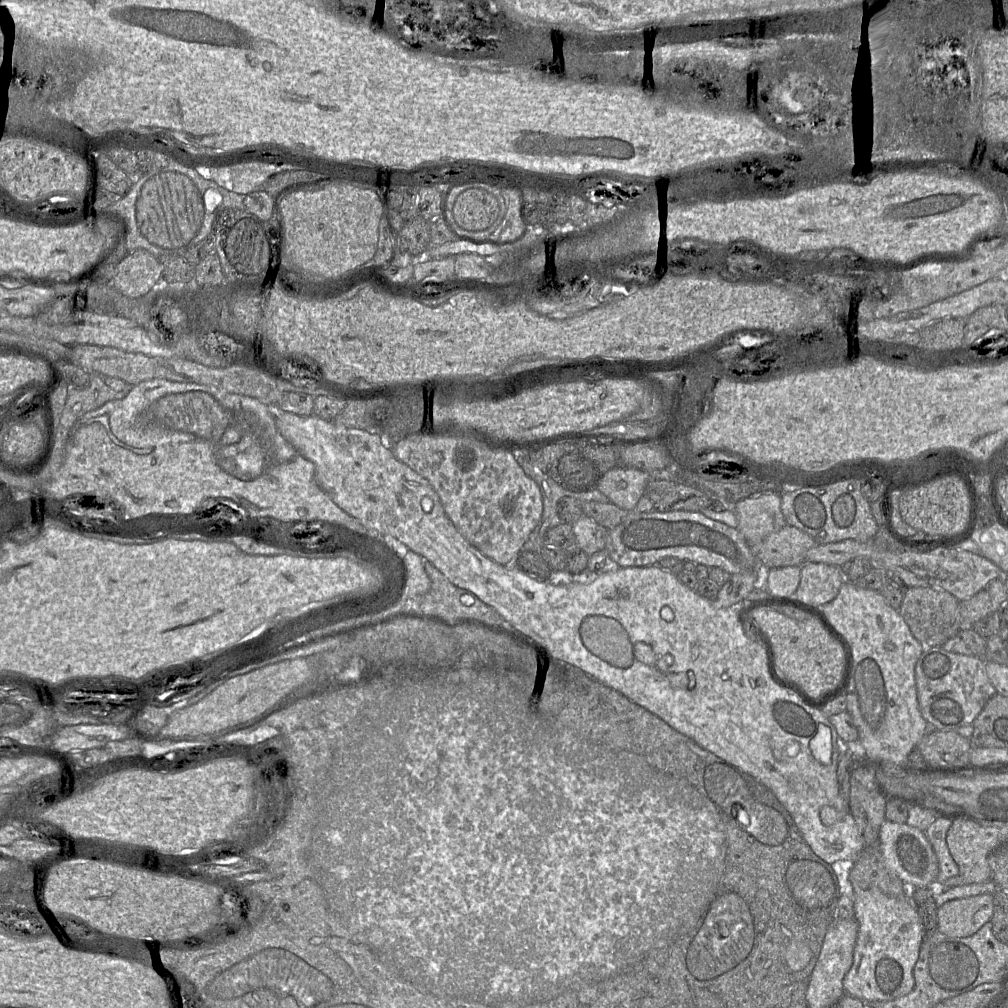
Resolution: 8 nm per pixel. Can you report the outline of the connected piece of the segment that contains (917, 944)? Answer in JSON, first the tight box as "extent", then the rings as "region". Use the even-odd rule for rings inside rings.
{"extent":[843,888,925,1001],"region":[[[853,888],[853,910],[854,918],[858,923],[858,935],[856,944],[853,951],[853,963],[851,968],[843,978],[843,989],[846,995],[851,995],[861,1001],[888,1001],[893,1000],[904,995],[907,995],[914,988],[913,968],[918,960],[921,944],[925,938],[925,930],[922,926],[922,922],[918,911],[910,902],[910,888],[909,888],[909,900],[899,900],[881,893],[878,890],[865,890],[861,888]]]}

